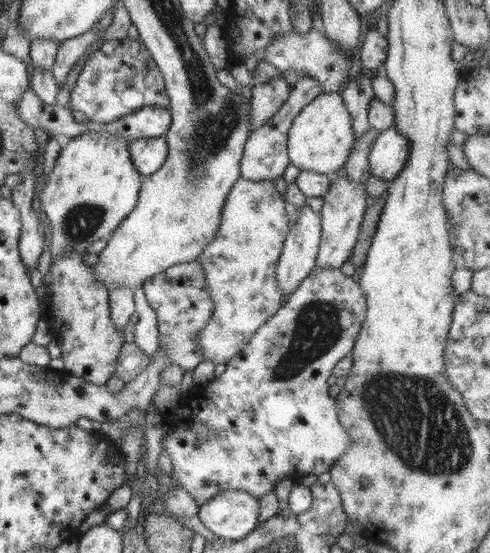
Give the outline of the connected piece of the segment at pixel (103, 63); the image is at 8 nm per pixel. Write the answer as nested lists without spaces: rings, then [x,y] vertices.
[[[133,38],[105,40],[91,54],[70,93],[71,111],[79,111],[95,123],[111,123],[136,113],[142,107],[169,108],[164,77],[145,44]]]

